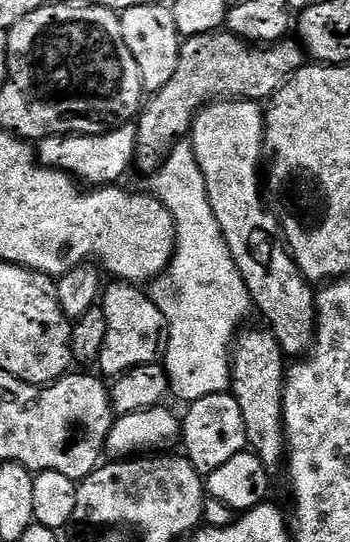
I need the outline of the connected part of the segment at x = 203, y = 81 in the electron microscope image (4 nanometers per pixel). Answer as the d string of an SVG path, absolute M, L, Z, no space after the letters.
M219 29L212 35L186 39L172 81L168 81L164 89L153 92L137 116L138 147L134 150L133 166L145 173L157 171L165 163L170 148L189 136L194 118L211 101L223 97L247 101L269 100L295 73L302 70L307 59L301 42L294 37L287 37L273 45L251 46L237 35Z

